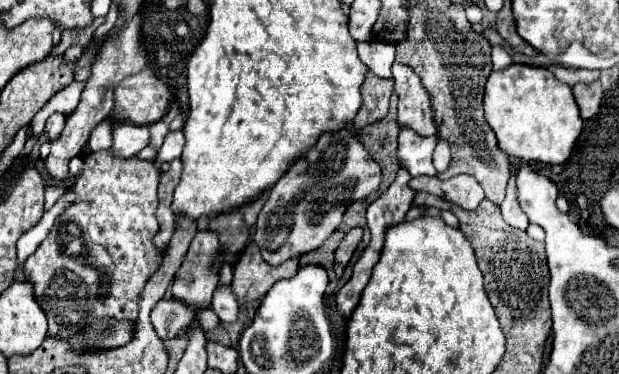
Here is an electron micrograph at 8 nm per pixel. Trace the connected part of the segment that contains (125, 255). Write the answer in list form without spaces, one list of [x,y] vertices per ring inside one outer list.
[[[99,150],[85,156],[85,172],[77,176],[71,188],[77,194],[77,202],[55,220],[49,236],[23,266],[25,280],[33,286],[33,296],[51,324],[47,336],[67,340],[69,336],[85,330],[85,326],[97,318],[113,318],[117,322],[127,320],[131,322],[131,330],[135,334],[141,290],[157,272],[157,266],[161,266],[161,258],[165,256],[165,250],[157,250],[157,246],[153,246],[153,238],[159,230],[159,222],[155,218],[157,184],[159,166],[155,162],[141,158],[123,160],[117,158],[113,150]]]

